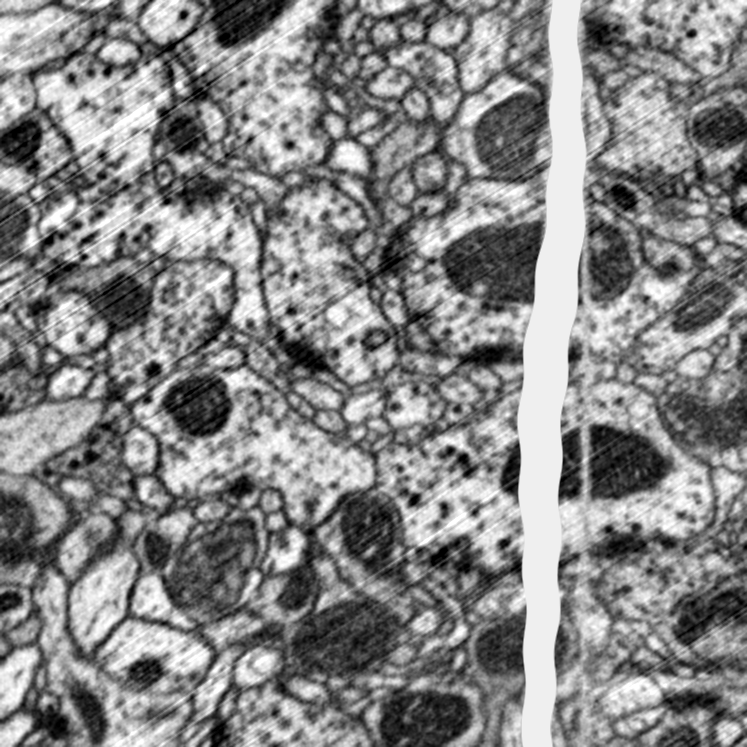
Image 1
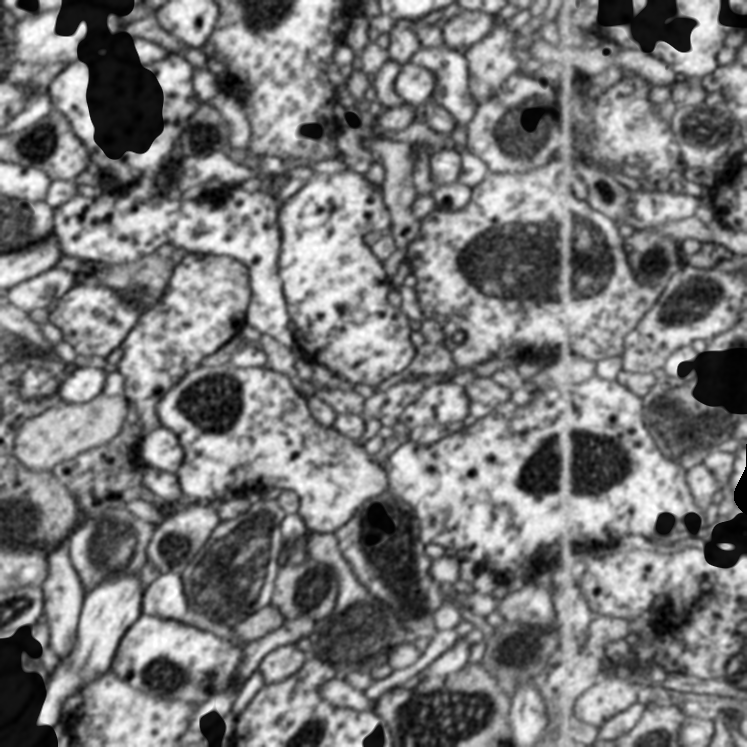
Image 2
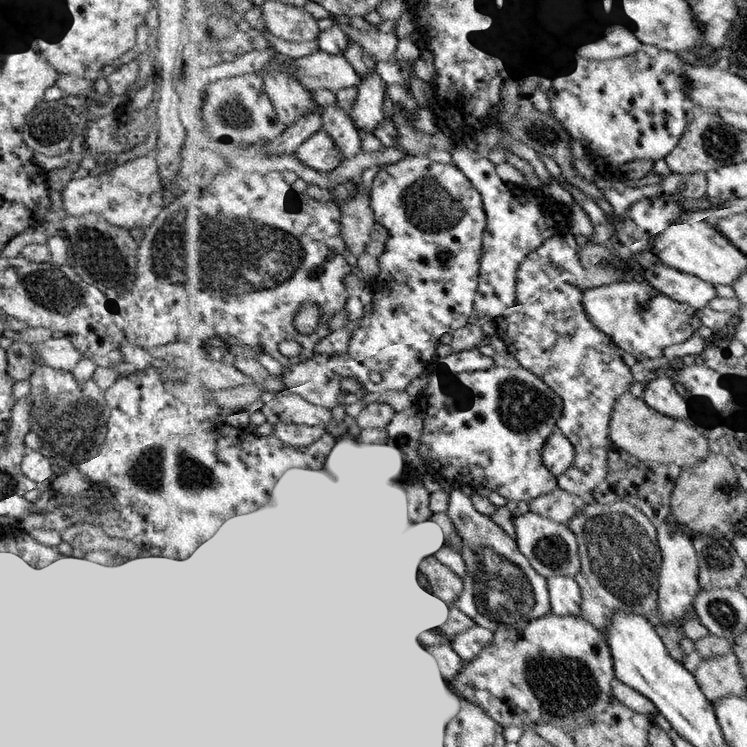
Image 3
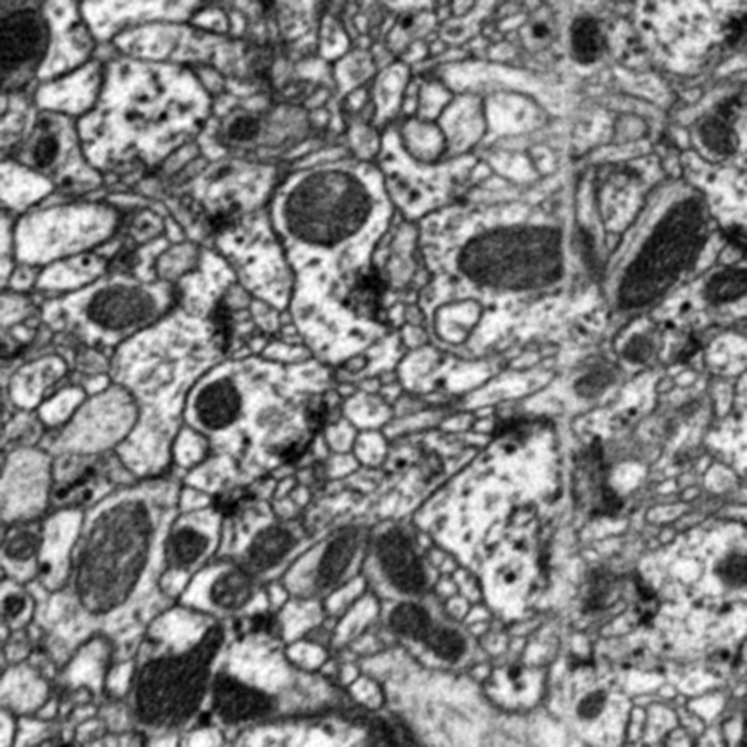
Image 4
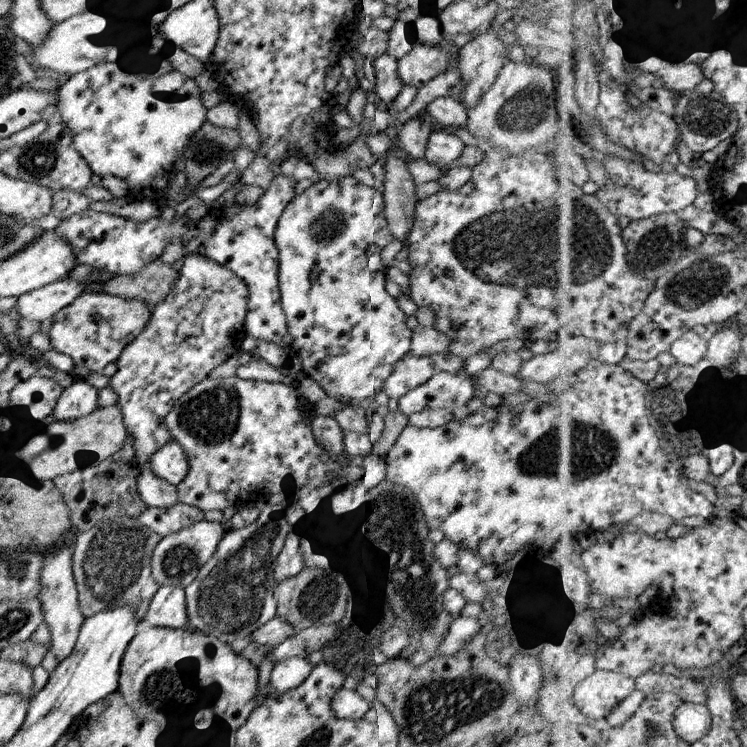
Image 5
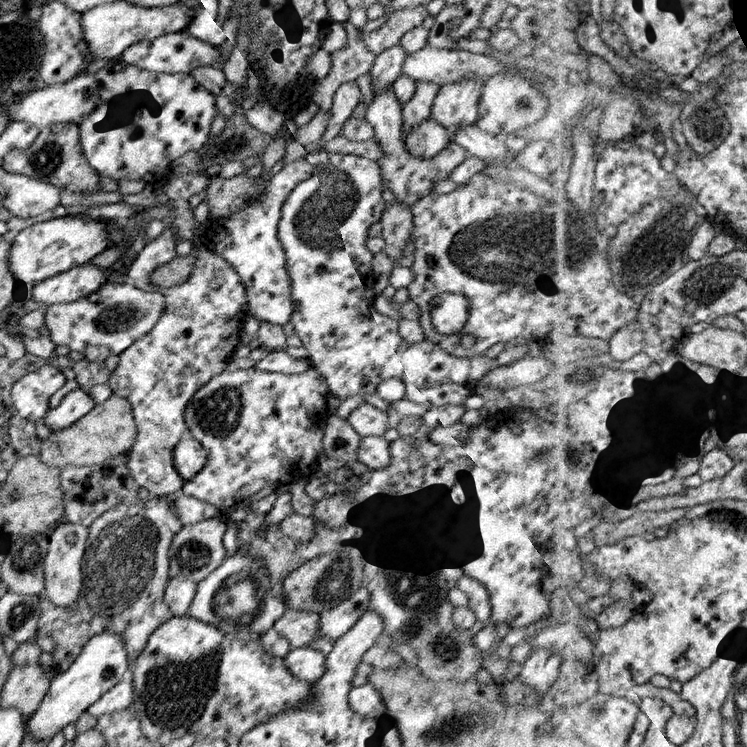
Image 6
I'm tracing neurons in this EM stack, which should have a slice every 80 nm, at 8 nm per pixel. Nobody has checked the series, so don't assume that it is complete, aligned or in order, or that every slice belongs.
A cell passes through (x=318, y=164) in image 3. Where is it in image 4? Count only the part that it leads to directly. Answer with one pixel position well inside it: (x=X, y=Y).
(x=424, y=142)

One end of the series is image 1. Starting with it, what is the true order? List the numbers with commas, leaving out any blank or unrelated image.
1, 2, 5, 3, 6, 4

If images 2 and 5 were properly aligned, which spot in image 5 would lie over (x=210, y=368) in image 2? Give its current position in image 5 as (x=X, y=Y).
(x=211, y=381)

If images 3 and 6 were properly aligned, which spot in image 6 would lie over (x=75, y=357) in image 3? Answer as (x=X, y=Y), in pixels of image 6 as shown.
(x=676, y=353)

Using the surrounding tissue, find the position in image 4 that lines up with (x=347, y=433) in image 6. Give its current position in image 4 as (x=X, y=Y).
(x=341, y=424)

